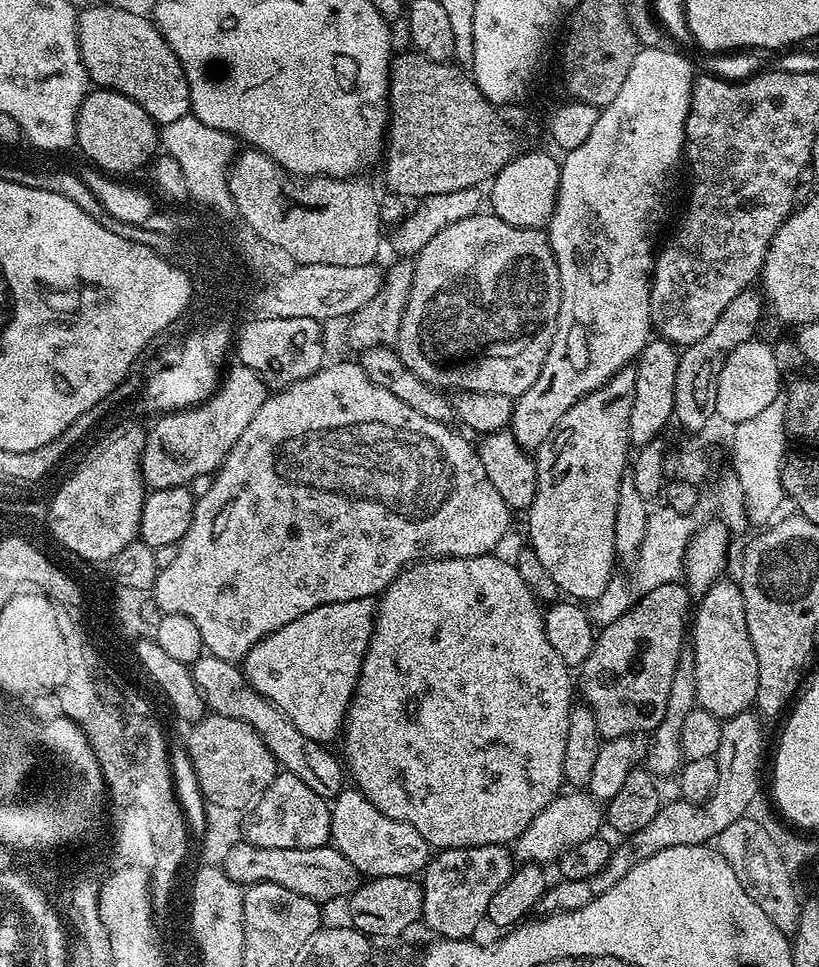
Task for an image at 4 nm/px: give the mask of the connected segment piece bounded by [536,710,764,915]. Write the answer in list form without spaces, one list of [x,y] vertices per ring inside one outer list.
[[[749,710],[742,714],[734,714],[729,720],[720,725],[722,739],[718,741],[716,751],[716,765],[718,766],[718,786],[716,791],[707,800],[691,804],[686,799],[675,798],[665,803],[654,814],[654,818],[642,830],[638,830],[630,842],[613,851],[606,866],[598,874],[590,878],[577,880],[559,879],[558,884],[553,883],[543,898],[537,904],[537,911],[543,915],[552,915],[554,912],[573,912],[590,902],[594,902],[610,886],[622,882],[626,874],[640,860],[658,854],[658,850],[670,850],[670,846],[694,846],[695,844],[708,844],[730,826],[730,822],[738,822],[749,815],[748,807],[752,799],[760,792],[760,763],[764,760],[764,736],[760,733],[761,717],[755,711]]]

